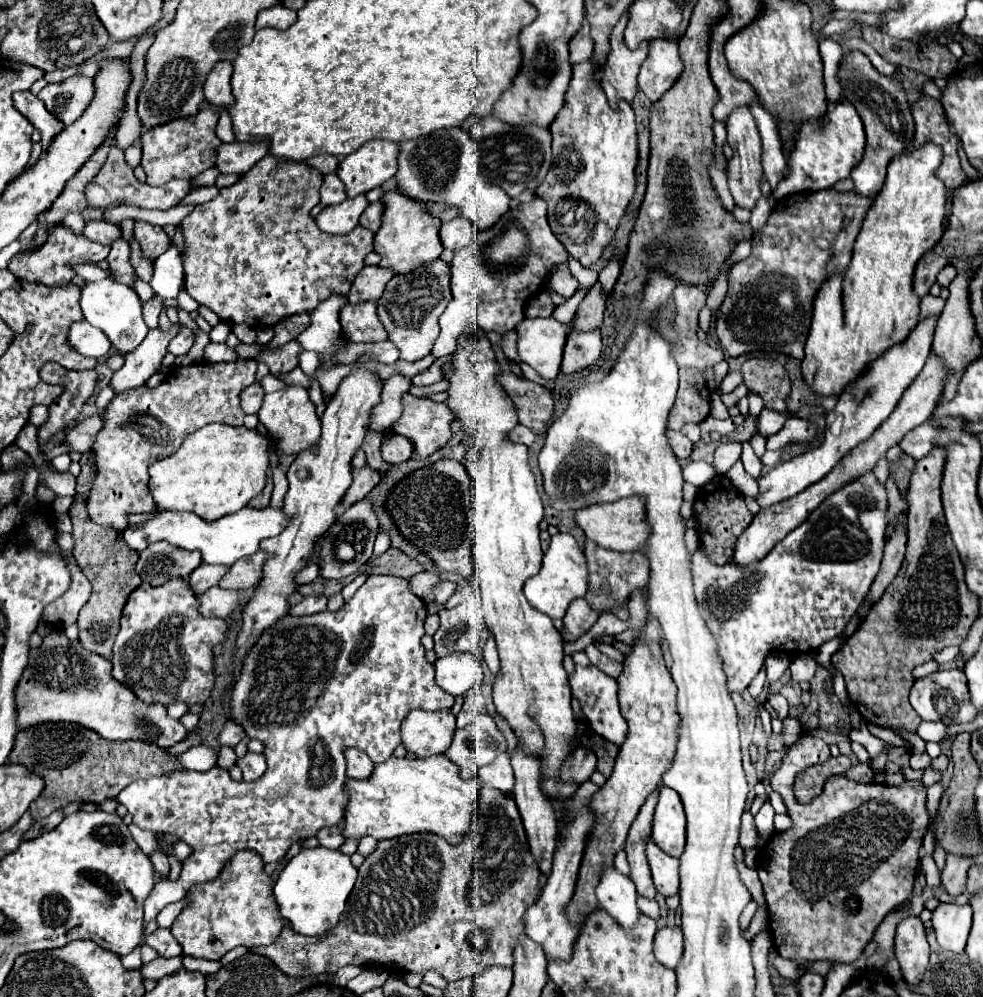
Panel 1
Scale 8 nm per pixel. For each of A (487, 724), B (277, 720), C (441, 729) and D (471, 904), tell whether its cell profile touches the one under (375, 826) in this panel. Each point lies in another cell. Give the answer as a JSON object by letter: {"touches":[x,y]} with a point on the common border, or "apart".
{"A":{"touches":[458,768]},"B":{"touches":[345,802]},"C":{"touches":[429,756]},"D":{"touches":[437,834]}}

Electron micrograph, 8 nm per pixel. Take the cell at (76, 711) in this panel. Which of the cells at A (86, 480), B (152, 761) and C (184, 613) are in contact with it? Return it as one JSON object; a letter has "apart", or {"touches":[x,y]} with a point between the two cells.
{"A":{"touches":[92,651]},"B":{"touches":[94,731]},"C":{"touches":[130,689]}}

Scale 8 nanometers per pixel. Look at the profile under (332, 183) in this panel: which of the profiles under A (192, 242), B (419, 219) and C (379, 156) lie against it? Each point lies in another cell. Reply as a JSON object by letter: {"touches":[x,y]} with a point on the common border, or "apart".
{"A":{"touches":[319,188]},"B":"apart","C":{"touches":[342,183]}}

